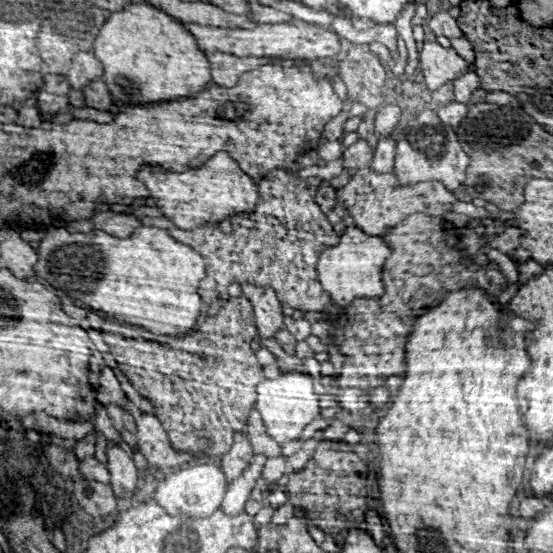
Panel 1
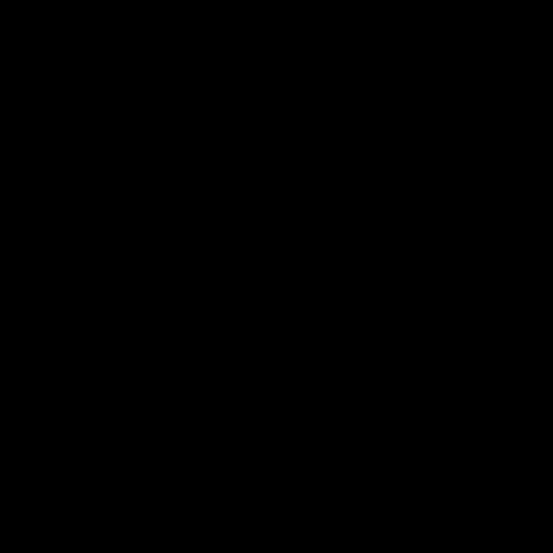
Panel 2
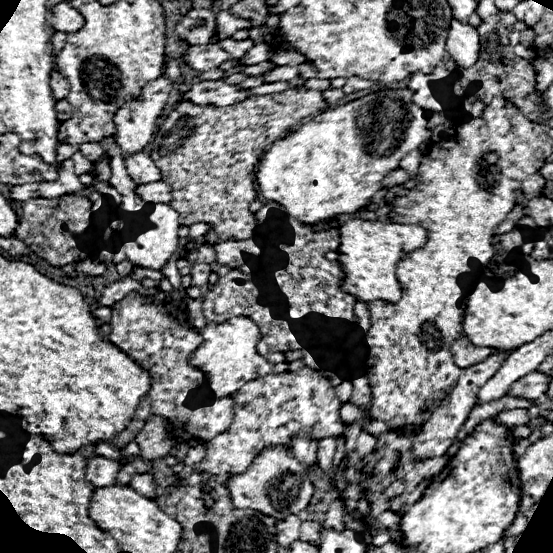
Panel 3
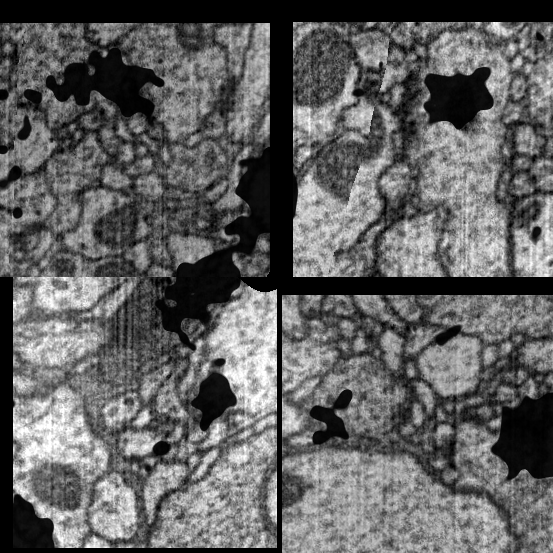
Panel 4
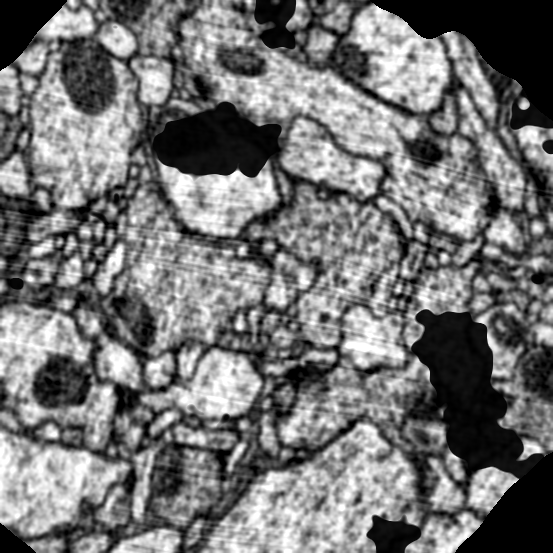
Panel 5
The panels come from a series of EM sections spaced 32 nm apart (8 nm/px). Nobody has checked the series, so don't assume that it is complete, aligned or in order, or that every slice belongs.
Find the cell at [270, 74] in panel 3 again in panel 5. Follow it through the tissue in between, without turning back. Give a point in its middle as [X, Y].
[112, 211]

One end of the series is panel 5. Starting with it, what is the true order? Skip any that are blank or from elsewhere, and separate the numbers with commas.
5, 3, 1, 4

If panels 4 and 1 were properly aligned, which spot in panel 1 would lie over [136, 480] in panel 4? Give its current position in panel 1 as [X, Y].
[162, 475]

